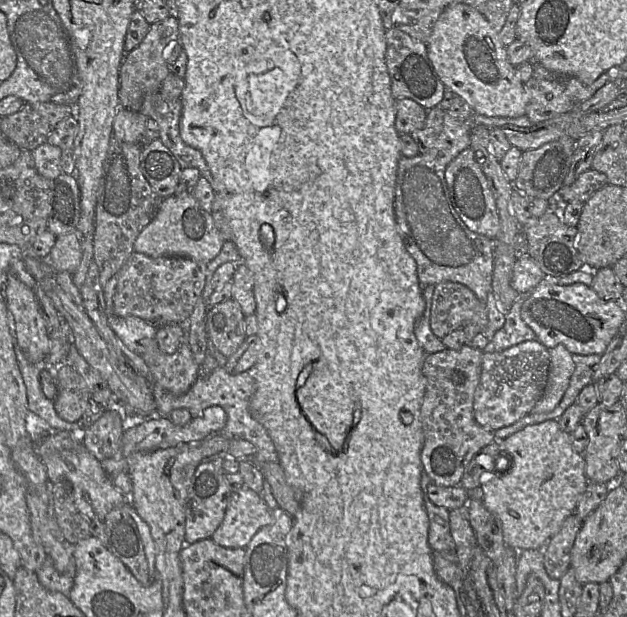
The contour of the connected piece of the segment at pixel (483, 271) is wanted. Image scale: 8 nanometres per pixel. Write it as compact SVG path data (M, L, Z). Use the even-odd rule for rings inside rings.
M447 111L444 113L444 118L443 118L443 128L431 148L423 154L418 154L414 157L405 157L401 156L401 158L398 161L398 168L397 168L397 175L396 175L396 184L395 184L395 196L394 196L394 211L395 211L395 216L396 216L396 222L397 222L397 227L398 231L403 239L405 248L407 252L412 256L412 258L416 262L417 266L417 275L418 275L418 280L419 283L423 288L425 288L428 285L437 285L441 282L444 281L450 281L450 282L456 282L463 284L467 288L469 288L475 295L476 297L485 302L487 299L487 295L492 292L492 277L493 277L493 269L494 269L494 240L489 239L486 236L477 234L469 230L466 225L462 222L460 219L459 215L455 211L451 198L450 198L450 193L446 184L445 180L445 169L446 167L453 161L453 159L464 149L468 148L470 145L470 132L473 127L478 126L478 125L483 125L487 127L489 130L492 130L494 128L502 128L506 125L516 125L518 127L531 127L534 124L529 120L529 118L526 115L516 117L516 118L501 118L501 117L487 117L483 116L477 113L473 113L468 119L466 120L458 120L452 117Z

